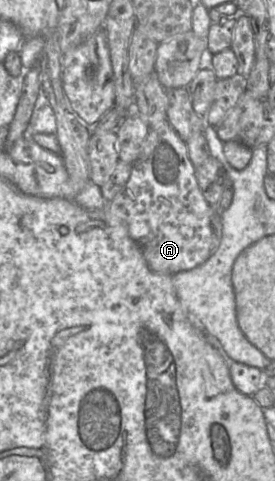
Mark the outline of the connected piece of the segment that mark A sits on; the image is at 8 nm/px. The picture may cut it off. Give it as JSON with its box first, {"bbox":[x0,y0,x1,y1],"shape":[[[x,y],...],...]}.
{"bbox":[105,120,212,275],"shape":[[[168,120],[149,131],[124,189],[105,208],[105,220],[110,225],[123,225],[153,272],[174,275],[191,270],[211,256],[212,208],[201,193],[196,169],[188,156],[187,142],[181,139]]]}

